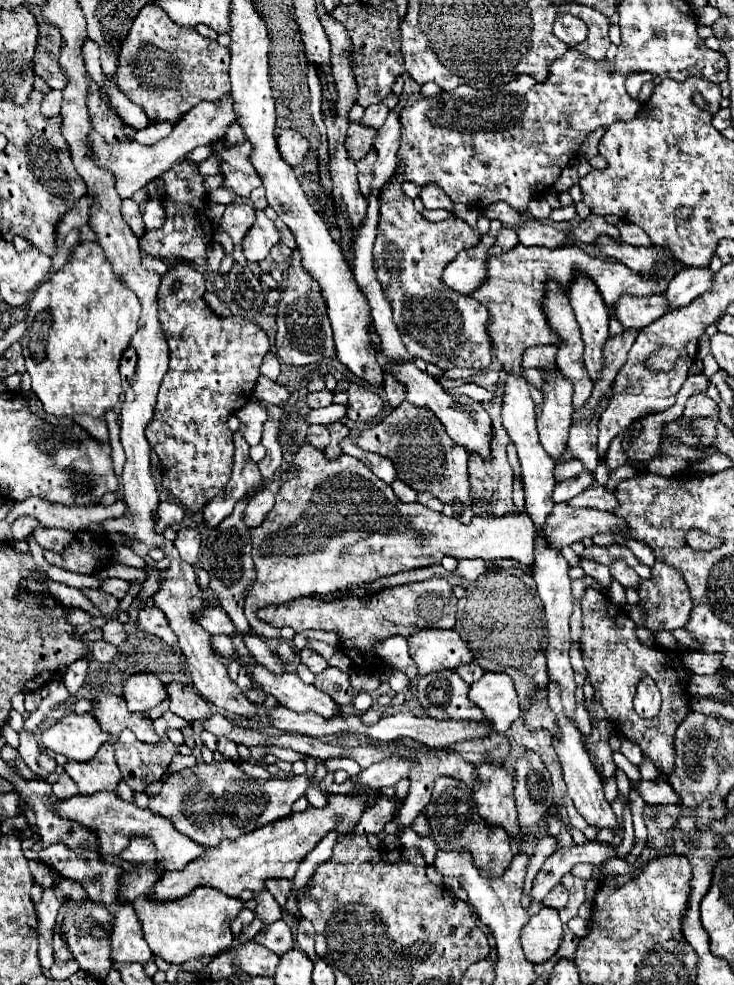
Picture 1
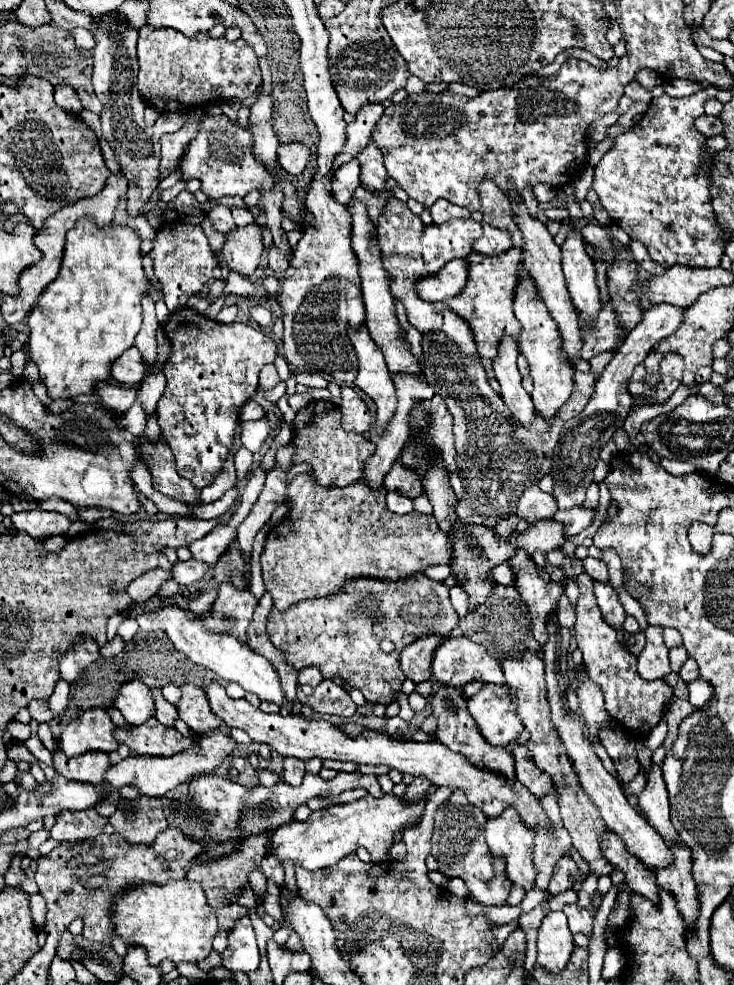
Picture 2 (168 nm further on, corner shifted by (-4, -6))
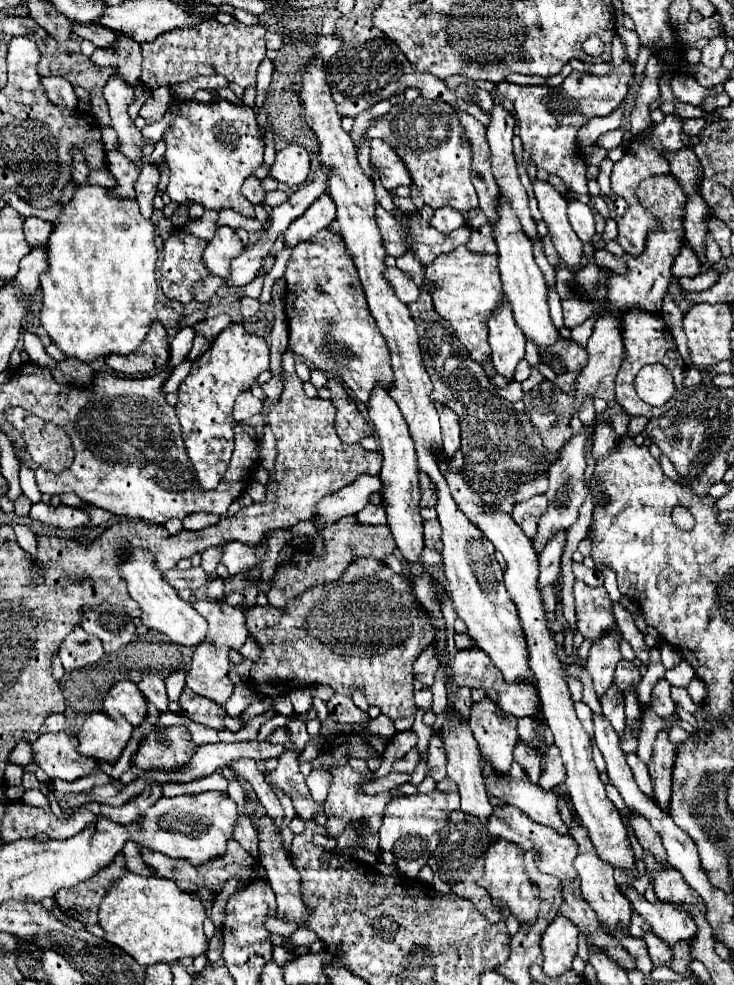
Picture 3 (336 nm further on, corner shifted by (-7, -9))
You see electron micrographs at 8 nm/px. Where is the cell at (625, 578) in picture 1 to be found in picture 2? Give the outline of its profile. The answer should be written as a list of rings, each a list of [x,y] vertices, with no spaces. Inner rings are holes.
[[[587,556],[587,558],[583,560],[583,564],[585,564],[585,572],[587,572],[593,580],[599,580],[599,582],[603,582],[603,584],[609,584],[609,570],[607,570],[607,564],[605,564],[603,560]]]

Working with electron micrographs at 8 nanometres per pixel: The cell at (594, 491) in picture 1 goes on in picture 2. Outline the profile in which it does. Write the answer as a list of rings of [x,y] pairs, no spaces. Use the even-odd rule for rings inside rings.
[[[569,508],[569,510],[559,510],[553,518],[563,522],[565,524],[565,534],[567,536],[573,536],[573,534],[579,534],[581,530],[585,530],[587,526],[593,524],[595,520],[595,510],[589,510],[589,508]]]

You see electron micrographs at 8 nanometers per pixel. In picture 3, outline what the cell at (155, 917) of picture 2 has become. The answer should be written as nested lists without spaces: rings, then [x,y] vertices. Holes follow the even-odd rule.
[[[126,871],[110,885],[98,909],[98,925],[104,929],[104,939],[124,949],[140,965],[174,963],[182,957],[198,957],[208,949],[202,929],[206,909],[196,895],[184,893],[170,879],[142,877]]]

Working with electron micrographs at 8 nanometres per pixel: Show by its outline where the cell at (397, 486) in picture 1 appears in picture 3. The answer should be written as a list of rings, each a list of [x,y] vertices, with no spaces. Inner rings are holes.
[[[368,505],[362,511],[358,511],[356,515],[356,523],[360,525],[386,525],[386,511],[384,505]]]

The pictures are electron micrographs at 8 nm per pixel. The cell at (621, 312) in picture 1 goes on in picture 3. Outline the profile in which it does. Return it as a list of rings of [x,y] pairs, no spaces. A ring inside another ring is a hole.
[[[558,339],[558,343],[554,343],[554,347],[550,347],[550,351],[554,351],[558,355],[558,359],[562,359],[562,363],[566,363],[566,371],[582,371],[582,367],[588,361],[588,353],[584,347],[578,347],[574,341],[566,341],[566,339]]]

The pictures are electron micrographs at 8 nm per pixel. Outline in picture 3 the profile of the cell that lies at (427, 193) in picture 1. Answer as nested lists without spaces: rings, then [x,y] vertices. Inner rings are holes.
[[[442,207],[442,209],[434,211],[434,217],[432,217],[430,225],[434,229],[438,229],[440,233],[448,235],[448,233],[452,233],[458,227],[464,227],[466,221],[464,221],[464,217],[462,217],[460,211],[454,211],[452,207]]]

